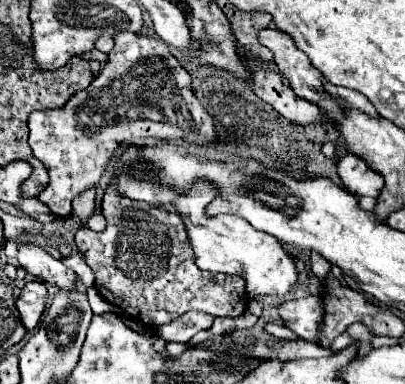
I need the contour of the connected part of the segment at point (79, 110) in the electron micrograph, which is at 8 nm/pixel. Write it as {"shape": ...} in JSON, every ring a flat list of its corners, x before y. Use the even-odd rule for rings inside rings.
{"shape":[[120,32,114,38,114,48,108,54,108,64,100,70,100,74,94,78,94,82,86,88,76,92,64,108,58,110,38,110,32,112,28,118,30,128,30,148,34,156,46,166,50,182,48,186,36,196,42,204,50,208,52,214,60,218,68,218,72,214,72,200,86,192,88,188,94,188,112,156,112,152,118,148,118,144,126,140,138,140,138,138,184,138,186,142,194,142,198,146,206,146,212,142,214,126,208,116,208,112,202,108,200,100,194,96,190,88,190,74,182,68,182,64,176,60,172,50,166,42,158,38,148,38,144,34,132,34,132,32]]}

